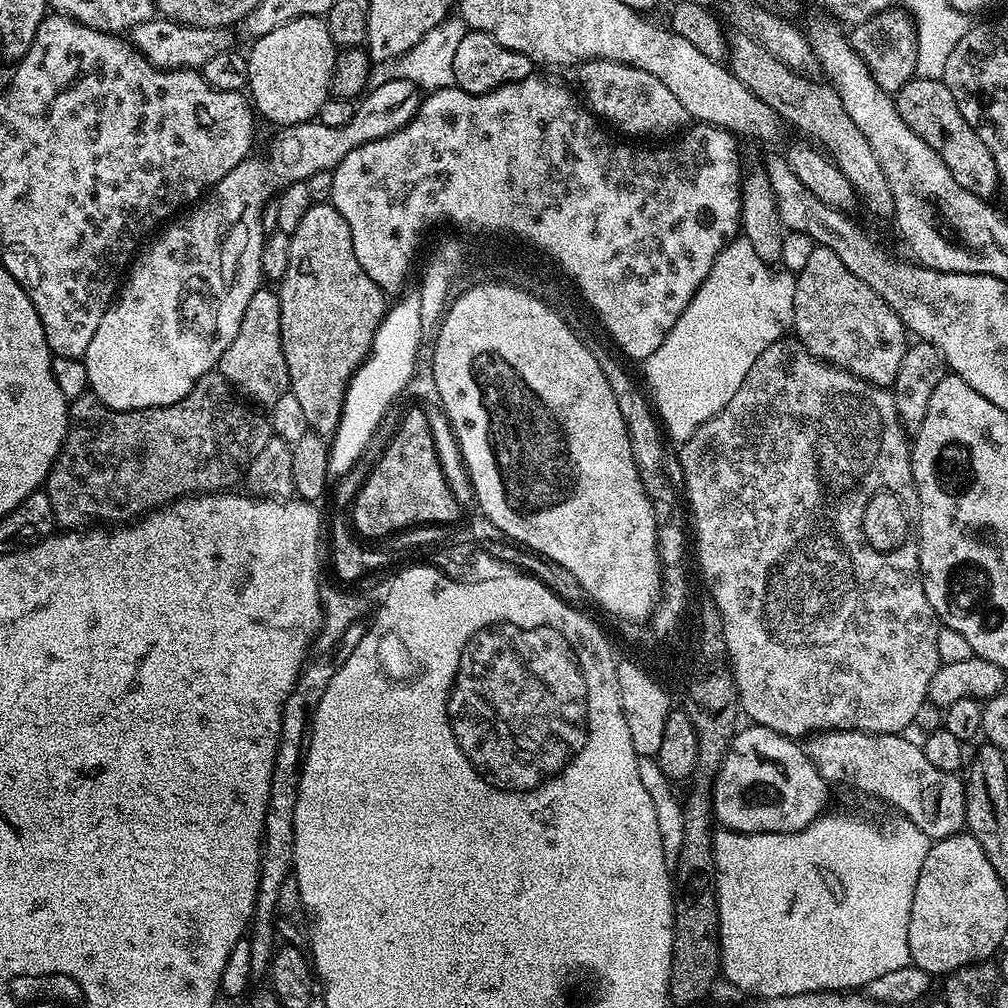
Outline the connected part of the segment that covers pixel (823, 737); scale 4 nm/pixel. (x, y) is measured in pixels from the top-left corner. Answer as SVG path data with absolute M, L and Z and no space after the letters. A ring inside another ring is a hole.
M856 729L850 731L820 732L807 737L803 743L803 750L809 760L822 774L824 780L831 783L844 782L868 794L878 796L884 801L898 808L911 821L920 832L926 834L930 840L944 840L948 836L961 833L965 827L965 781L953 772L938 771L925 760L923 747L911 744L897 733L868 733ZM936 784L936 796L940 800L940 810L936 811L933 818L926 818L924 807L916 804L914 798L916 790L928 790Z

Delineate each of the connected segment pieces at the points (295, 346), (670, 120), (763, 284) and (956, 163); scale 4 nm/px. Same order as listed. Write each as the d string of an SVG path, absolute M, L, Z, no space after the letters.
M331 202L312 204L306 210L298 230L291 232L290 266L278 282L280 298L280 337L286 358L288 387L298 398L302 414L306 414L309 429L323 438L331 438L339 426L343 412L344 396L352 376L367 359L372 349L375 332L382 322L386 293L362 270L362 262L354 255L354 238L350 238L350 226Z
M585 60L579 68L580 88L585 96L583 99L601 121L609 120L614 127L621 128L632 136L664 136L667 132L676 131L679 133L689 123L690 117L682 108L682 102L674 98L670 86L666 86L666 82L654 78L654 74L646 70L613 60Z
M737 238L729 242L718 254L710 274L706 274L702 286L678 322L674 322L670 334L666 334L662 346L658 346L658 350L654 350L654 354L643 361L644 376L652 387L651 399L655 411L667 435L672 435L676 442L689 440L705 422L718 415L744 385L762 352L785 335L784 324L786 328L792 318L794 284L787 275L779 276L772 271L776 270L758 258L758 250L754 250L748 240Z
M910 79L906 86L895 93L894 99L898 114L906 122L906 126L910 126L910 130L914 130L914 134L918 134L918 138L922 138L922 142L926 142L926 146L930 146L930 150L934 150L938 158L942 158L950 174L954 174L954 182L970 190L970 194L974 194L979 200L991 201L996 188L1001 187L1000 171L996 168L986 142L982 142L970 122L962 118L962 110L958 110L954 94L950 94L943 79Z

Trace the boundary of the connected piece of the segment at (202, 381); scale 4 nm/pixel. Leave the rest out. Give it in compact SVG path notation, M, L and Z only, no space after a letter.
M219 370L198 378L196 385L182 399L166 406L120 412L103 404L97 396L79 396L71 401L64 445L52 463L46 481L50 506L57 521L65 520L68 523L65 525L72 526L75 520L102 516L106 520L116 520L112 522L128 522L182 496L231 489L235 485L232 483L247 473L250 462L258 458L262 446L274 436L269 417L259 416L255 407L247 406L252 407L237 395Z

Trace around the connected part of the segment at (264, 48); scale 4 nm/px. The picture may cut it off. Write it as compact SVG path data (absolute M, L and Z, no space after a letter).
M300 16L296 20L290 20L271 30L265 36L256 38L252 45L254 45L252 52L247 53L247 91L250 93L255 111L261 117L264 115L270 123L276 124L275 126L306 124L315 121L320 115L322 106L330 99L332 71L338 51L327 23L320 16Z

